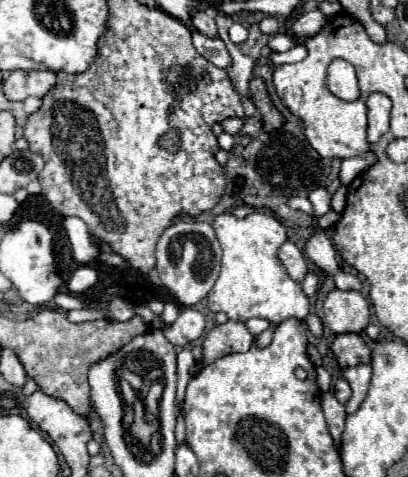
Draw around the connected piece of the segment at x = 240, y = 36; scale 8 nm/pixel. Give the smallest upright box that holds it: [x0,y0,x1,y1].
[229,23,247,45]

